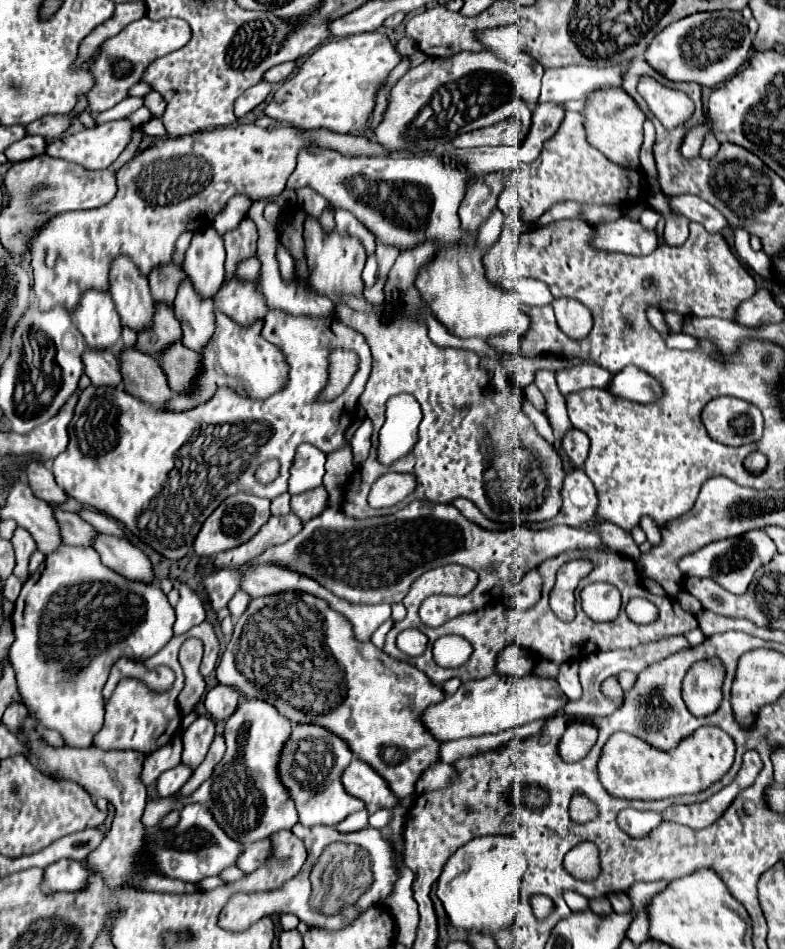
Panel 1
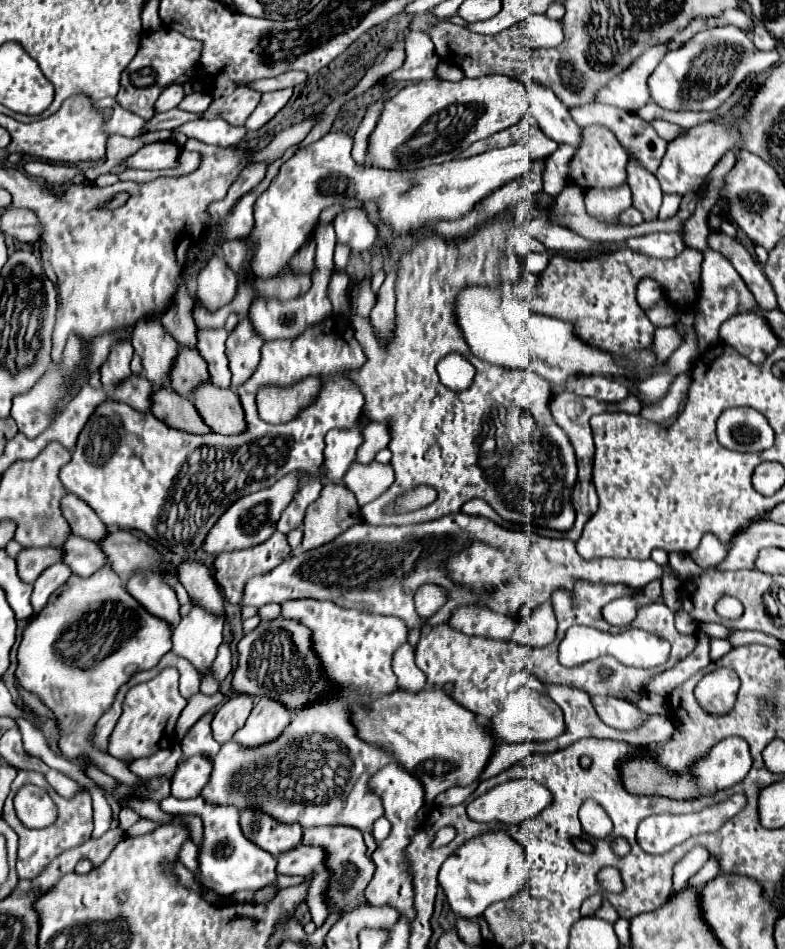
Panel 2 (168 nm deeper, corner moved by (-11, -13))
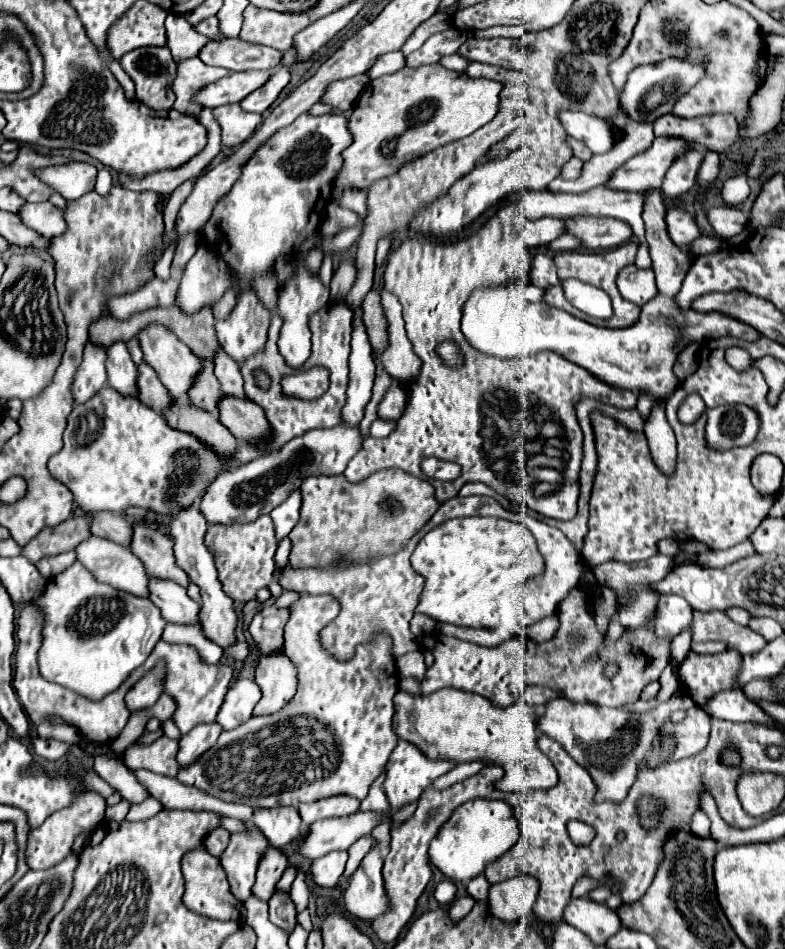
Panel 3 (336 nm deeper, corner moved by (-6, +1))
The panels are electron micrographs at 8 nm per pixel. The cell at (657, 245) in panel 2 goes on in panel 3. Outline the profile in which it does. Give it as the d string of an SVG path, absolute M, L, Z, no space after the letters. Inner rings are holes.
M668 210L666 212L666 226L668 226L668 236L670 240L684 248L692 240L700 236L700 228L694 222L694 216L690 212L680 212L680 210Z

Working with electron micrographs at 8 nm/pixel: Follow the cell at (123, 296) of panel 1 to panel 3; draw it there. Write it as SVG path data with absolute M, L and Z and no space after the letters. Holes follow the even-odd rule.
M148 324L140 334L138 334L138 340L140 340L140 348L142 348L142 354L144 354L144 362L150 364L150 368L156 370L158 378L162 380L162 384L168 388L170 396L178 398L178 400L186 400L186 392L194 380L194 376L198 374L200 370L200 360L192 354L192 350L182 344L174 332L170 332L168 328L162 328L158 324Z

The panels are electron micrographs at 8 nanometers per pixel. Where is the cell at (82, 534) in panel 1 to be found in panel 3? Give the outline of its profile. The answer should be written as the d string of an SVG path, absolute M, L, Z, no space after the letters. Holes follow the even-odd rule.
M140 520L132 522L134 528L134 540L130 544L130 552L138 556L146 568L148 576L174 580L180 586L188 586L188 576L176 566L174 562L174 542L170 536L162 534L160 530L152 530Z

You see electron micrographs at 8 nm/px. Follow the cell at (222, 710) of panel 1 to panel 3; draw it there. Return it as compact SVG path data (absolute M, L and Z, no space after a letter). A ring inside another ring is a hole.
M238 678L226 692L216 722L222 726L222 730L232 730L244 724L252 716L252 708L260 700L260 696L260 688L254 680Z

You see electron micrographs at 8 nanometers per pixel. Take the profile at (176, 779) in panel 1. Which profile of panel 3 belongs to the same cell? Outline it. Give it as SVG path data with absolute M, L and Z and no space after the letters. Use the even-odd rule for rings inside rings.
M212 722L212 724L198 724L196 728L192 728L186 736L180 738L180 750L178 750L178 766L186 768L190 764L194 764L194 760L198 760L198 756L202 756L202 752L210 750L218 736L220 736L222 728Z

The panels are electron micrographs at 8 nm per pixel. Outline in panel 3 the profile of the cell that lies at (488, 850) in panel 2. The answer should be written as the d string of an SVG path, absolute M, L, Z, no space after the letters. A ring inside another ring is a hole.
M470 800L456 808L452 818L430 842L430 862L452 882L470 882L484 874L486 866L504 856L518 842L518 824L510 806L502 800Z

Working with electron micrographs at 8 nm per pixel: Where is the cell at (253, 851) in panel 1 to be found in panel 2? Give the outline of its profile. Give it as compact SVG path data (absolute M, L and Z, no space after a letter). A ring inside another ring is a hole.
M301 844L289 852L279 854L277 874L305 876L309 872L323 868L325 858L327 858L327 852L321 846L303 846Z

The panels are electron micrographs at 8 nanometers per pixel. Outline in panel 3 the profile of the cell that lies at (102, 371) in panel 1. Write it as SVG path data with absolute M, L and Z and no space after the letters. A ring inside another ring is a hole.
M144 362L138 366L138 400L154 412L162 412L170 404L168 390L162 386L156 372Z

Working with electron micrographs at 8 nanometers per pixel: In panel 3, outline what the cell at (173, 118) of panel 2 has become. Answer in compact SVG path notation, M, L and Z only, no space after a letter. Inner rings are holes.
M272 70L262 72L236 72L230 76L224 76L222 80L216 80L214 84L208 84L202 88L202 92L194 94L194 102L202 108L216 108L222 104L232 104L244 100L250 92L260 88L268 78Z

